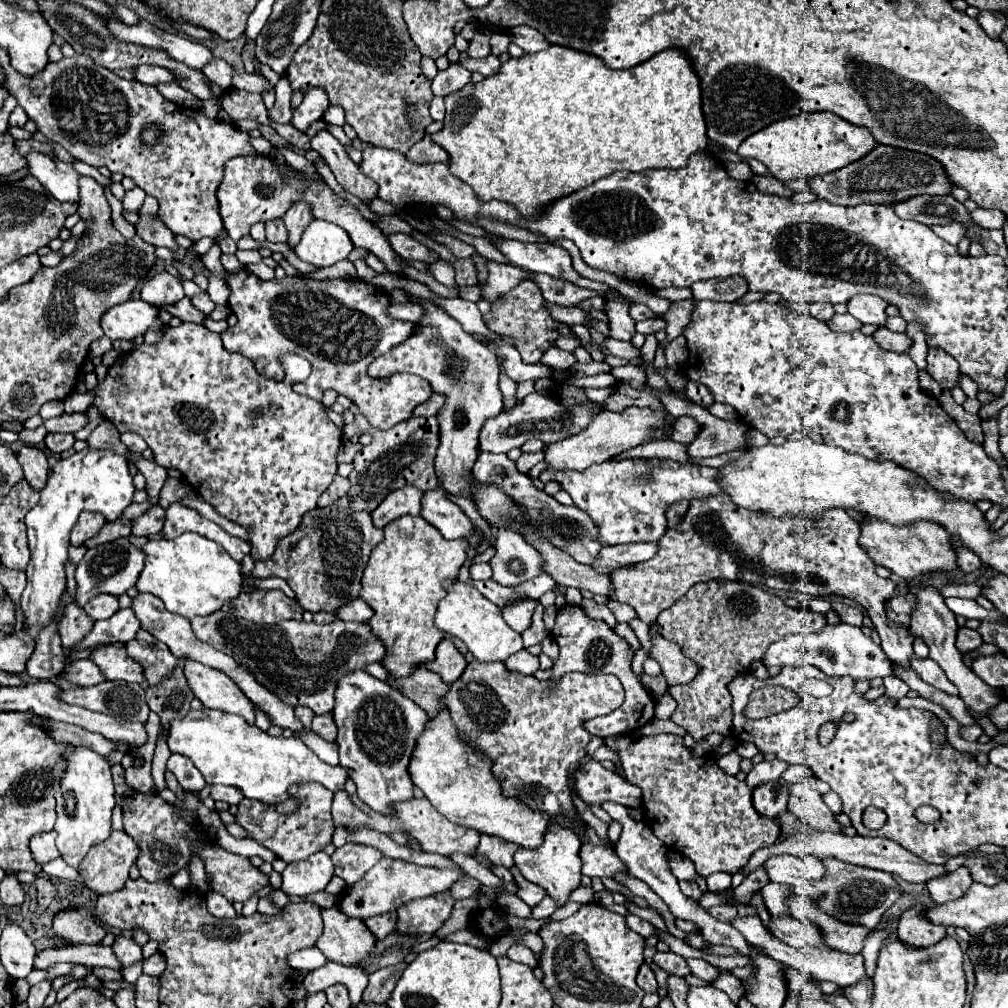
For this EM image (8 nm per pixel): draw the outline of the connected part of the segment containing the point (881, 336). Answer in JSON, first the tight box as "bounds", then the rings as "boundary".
{"bounds":[874,328,912,352],"boundary":[[[878,328],[874,334],[874,340],[884,348],[884,350],[890,350],[890,352],[908,352],[908,348],[912,346],[912,340],[906,336],[906,334],[896,334],[896,332],[890,332],[888,328]]]}

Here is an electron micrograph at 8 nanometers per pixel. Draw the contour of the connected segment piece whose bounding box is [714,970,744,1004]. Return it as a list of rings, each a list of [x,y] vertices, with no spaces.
[[[720,970],[720,976],[718,976],[718,980],[714,982],[714,986],[716,986],[716,988],[720,988],[722,992],[726,992],[726,994],[728,994],[728,998],[730,998],[734,1004],[738,1004],[738,1002],[740,1002],[740,998],[744,996],[742,982],[740,982],[738,978],[734,978],[728,970]]]

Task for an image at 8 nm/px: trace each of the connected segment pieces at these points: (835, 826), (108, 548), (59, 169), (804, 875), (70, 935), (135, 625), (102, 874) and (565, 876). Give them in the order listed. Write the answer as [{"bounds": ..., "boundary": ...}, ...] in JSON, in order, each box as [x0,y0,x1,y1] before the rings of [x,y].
[{"bounds":[788,782,840,832],"boundary":[[[808,782],[790,784],[790,798],[788,808],[804,818],[812,828],[840,832],[840,824],[834,820],[834,814],[828,810],[828,806],[822,802],[820,794],[808,786]]]},{"bounds":[76,538,144,606],"boundary":[[[118,538],[114,542],[100,544],[96,548],[90,548],[80,564],[76,566],[76,606],[84,606],[92,596],[98,594],[112,594],[120,596],[128,588],[132,588],[140,576],[140,570],[144,568],[144,552],[140,552],[136,546],[128,542],[128,538]]]},{"bounds":[28,152,80,202],"boundary":[[[32,152],[28,154],[28,170],[56,200],[78,202],[80,174],[70,164],[40,152]]]},{"bounds":[764,854,824,886],"boundary":[[[790,854],[772,856],[764,864],[764,868],[772,882],[792,884],[792,886],[806,884],[808,880],[820,880],[824,876],[824,864],[814,856],[808,858],[790,856]]]},{"bounds":[50,908,106,944],"boundary":[[[80,908],[60,912],[50,926],[50,934],[66,938],[72,944],[100,944],[106,932],[104,926],[94,920],[94,916],[86,908]]]},{"bounds":[68,608,140,654],"boundary":[[[120,608],[114,616],[106,618],[106,620],[98,620],[94,624],[94,628],[90,630],[90,634],[84,638],[84,642],[76,645],[74,650],[68,653],[73,654],[84,649],[92,648],[92,646],[106,646],[106,644],[126,644],[130,642],[136,632],[140,630],[140,620],[136,618],[132,608]]]},{"bounds":[80,832,140,894],"boundary":[[[112,832],[108,840],[92,846],[80,862],[82,882],[96,894],[110,894],[124,888],[128,870],[136,862],[140,848],[126,832]]]},{"bounds":[514,824,582,908],"boundary":[[[552,824],[552,828],[544,836],[542,846],[536,848],[536,850],[524,850],[524,848],[520,848],[516,852],[516,856],[514,856],[514,864],[518,866],[520,874],[528,882],[538,884],[540,888],[544,888],[546,894],[560,908],[560,906],[564,906],[568,902],[570,892],[580,886],[580,866],[582,866],[582,860],[580,860],[578,852],[580,852],[580,840],[578,840],[578,836],[572,830],[568,830],[568,828]]]}]

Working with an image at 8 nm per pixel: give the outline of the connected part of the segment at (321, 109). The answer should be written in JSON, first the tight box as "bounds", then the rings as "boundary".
{"bounds":[290,88,328,132],"boundary":[[[312,88],[308,90],[308,94],[304,96],[302,104],[292,112],[292,120],[290,124],[298,130],[298,132],[306,132],[306,128],[320,120],[322,114],[328,110],[328,98],[324,94],[322,88]]]}

